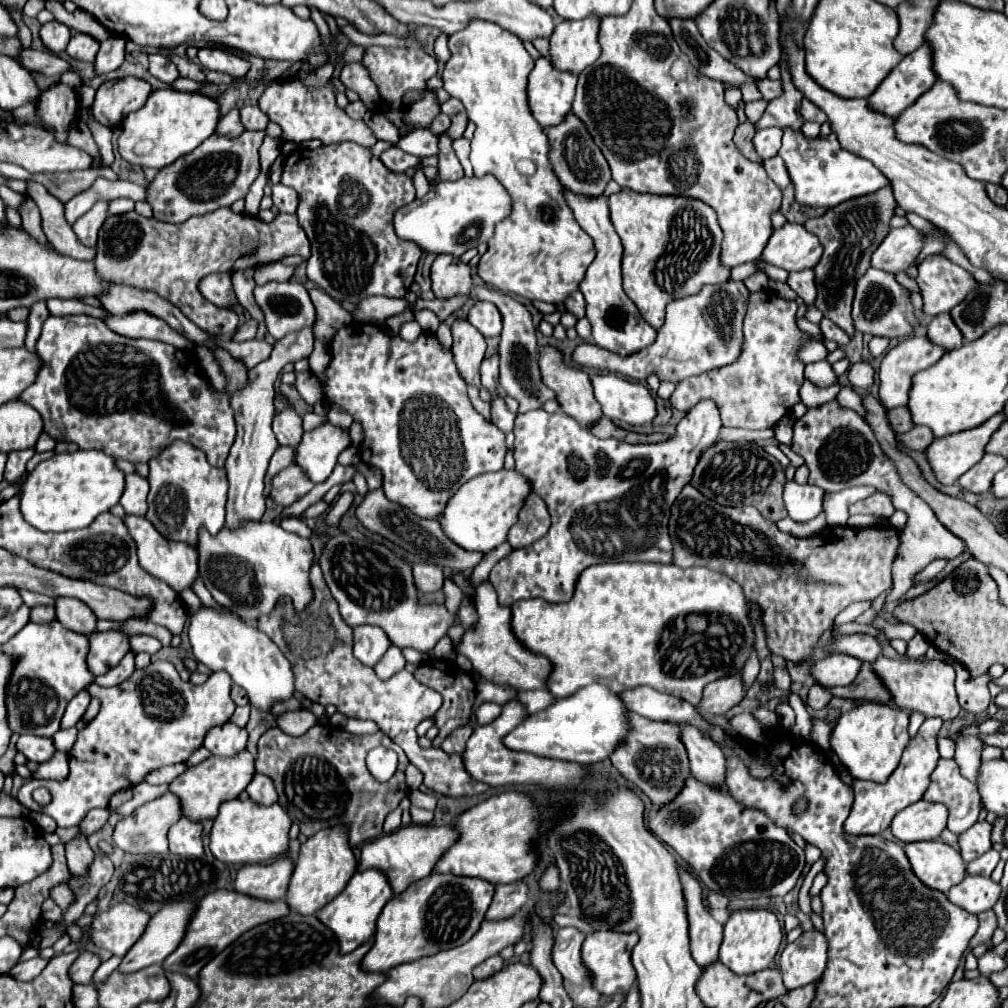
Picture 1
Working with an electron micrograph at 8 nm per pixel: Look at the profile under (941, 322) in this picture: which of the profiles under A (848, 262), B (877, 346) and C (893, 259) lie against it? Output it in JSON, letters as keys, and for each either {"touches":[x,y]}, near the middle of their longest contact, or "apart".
{"A":"apart","B":"apart","C":"apart"}

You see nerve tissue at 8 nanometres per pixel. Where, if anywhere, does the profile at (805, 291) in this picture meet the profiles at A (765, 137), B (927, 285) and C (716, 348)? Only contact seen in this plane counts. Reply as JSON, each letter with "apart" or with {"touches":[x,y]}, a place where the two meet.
{"A":"apart","B":"apart","C":"apart"}

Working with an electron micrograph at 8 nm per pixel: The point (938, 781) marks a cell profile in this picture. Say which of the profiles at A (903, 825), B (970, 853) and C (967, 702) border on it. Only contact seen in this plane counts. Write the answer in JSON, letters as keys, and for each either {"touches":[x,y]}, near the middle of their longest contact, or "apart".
{"A":{"touches":[944,805]},"B":{"touches":[968,828]},"C":"apart"}

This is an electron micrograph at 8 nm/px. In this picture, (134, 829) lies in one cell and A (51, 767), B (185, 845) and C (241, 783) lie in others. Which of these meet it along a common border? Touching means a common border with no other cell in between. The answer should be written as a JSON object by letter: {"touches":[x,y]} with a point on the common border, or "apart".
{"A":"apart","B":{"touches":[167,833]},"C":{"touches":[179,800]}}

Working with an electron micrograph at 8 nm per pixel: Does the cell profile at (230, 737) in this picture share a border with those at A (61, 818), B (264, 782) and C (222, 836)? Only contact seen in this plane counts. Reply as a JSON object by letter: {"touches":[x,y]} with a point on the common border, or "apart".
{"A":{"touches":[213,727]},"B":"apart","C":"apart"}

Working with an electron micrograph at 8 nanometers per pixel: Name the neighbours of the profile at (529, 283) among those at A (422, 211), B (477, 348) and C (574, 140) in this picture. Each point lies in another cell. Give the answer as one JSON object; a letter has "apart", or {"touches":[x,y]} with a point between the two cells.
{"A":{"touches":[506,193]},"B":"apart","C":{"touches":[550,161]}}

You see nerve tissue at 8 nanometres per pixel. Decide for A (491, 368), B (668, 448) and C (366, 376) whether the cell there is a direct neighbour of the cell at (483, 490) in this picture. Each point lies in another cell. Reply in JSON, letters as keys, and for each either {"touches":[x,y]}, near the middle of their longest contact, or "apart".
{"A":"apart","B":{"touches":[524,477]},"C":{"touches":[464,483]}}

